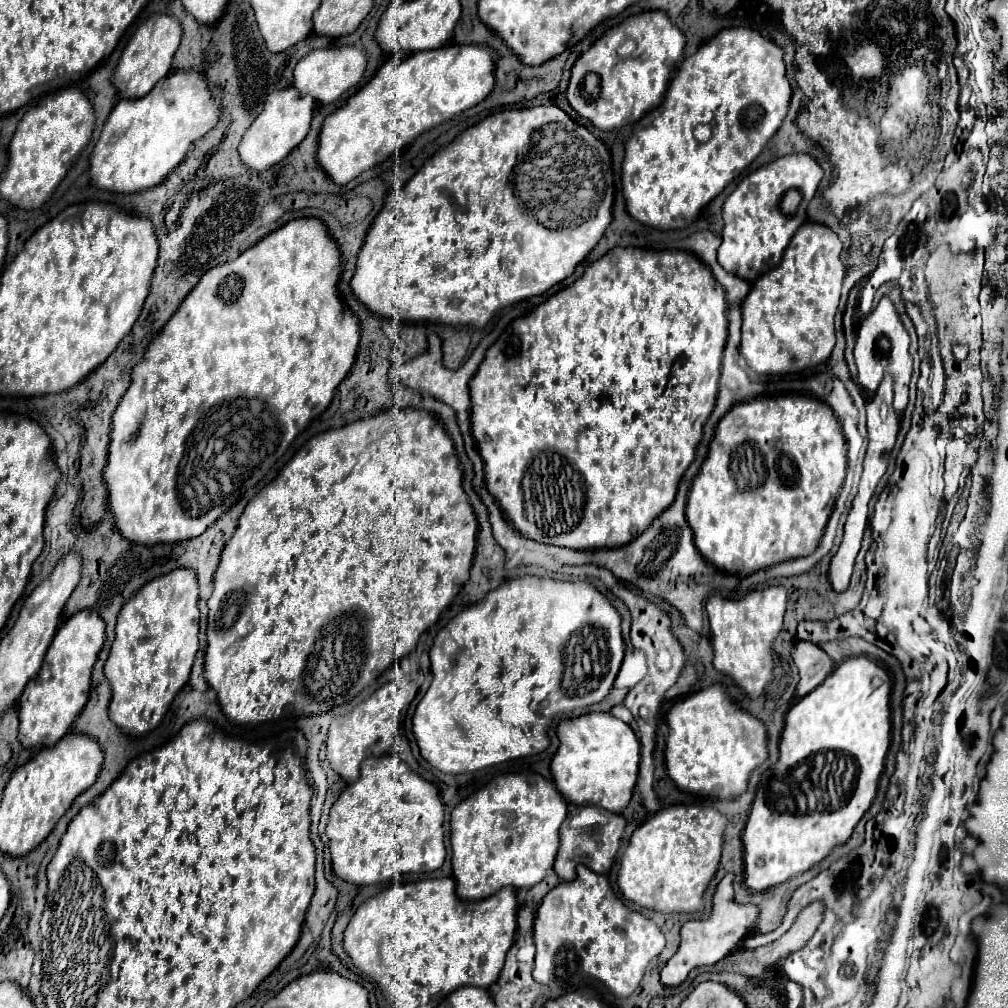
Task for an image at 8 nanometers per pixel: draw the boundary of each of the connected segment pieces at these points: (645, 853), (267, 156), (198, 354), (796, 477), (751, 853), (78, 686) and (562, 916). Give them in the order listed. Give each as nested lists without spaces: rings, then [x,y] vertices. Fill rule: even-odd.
[[[675,804],[669,808],[662,808],[649,816],[631,836],[629,846],[621,856],[621,870],[617,876],[617,886],[621,894],[655,912],[697,912],[703,908],[703,892],[707,890],[711,878],[717,872],[721,860],[721,846],[723,846],[723,830],[725,830],[725,816],[710,805]]]
[[[295,86],[271,92],[263,102],[263,112],[253,120],[239,144],[239,156],[243,164],[253,170],[269,170],[281,162],[307,136],[313,118],[313,104],[315,100],[297,92]]]
[[[295,218],[285,226],[281,226],[279,230],[265,236],[263,240],[259,240],[255,246],[245,250],[233,262],[217,266],[205,272],[205,276],[201,276],[197,288],[189,292],[189,296],[181,302],[171,320],[151,340],[141,362],[133,366],[131,386],[127,388],[117,410],[113,412],[113,430],[103,478],[109,490],[107,498],[109,510],[113,512],[117,530],[127,540],[145,546],[155,546],[155,544],[183,542],[203,534],[221,514],[225,514],[243,496],[247,488],[255,486],[271,470],[271,466],[285,454],[295,436],[303,432],[305,426],[329,406],[337,386],[349,374],[355,362],[355,352],[361,338],[359,320],[337,296],[339,274],[341,274],[341,252],[337,244],[329,238],[327,228],[321,224],[321,220]]]
[[[794,394],[783,395],[763,395],[749,402],[737,404],[733,406],[717,424],[717,432],[715,438],[711,440],[709,446],[709,454],[707,460],[703,462],[699,474],[695,476],[691,490],[689,490],[689,498],[687,498],[687,522],[693,528],[695,534],[695,546],[701,552],[701,556],[705,560],[709,560],[713,566],[717,566],[723,572],[729,574],[737,574],[737,576],[749,576],[761,568],[769,568],[773,564],[785,562],[785,560],[793,560],[793,558],[801,558],[811,554],[825,530],[825,524],[831,516],[831,510],[835,506],[835,500],[839,496],[839,490],[843,486],[845,480],[845,472],[847,472],[847,442],[841,430],[841,424],[837,424],[837,418],[833,416],[833,410],[829,408],[829,404],[821,404],[821,400],[817,400],[813,396],[803,396]]]
[[[857,656],[841,662],[815,690],[789,708],[779,744],[779,760],[761,776],[741,836],[745,886],[749,890],[763,892],[765,888],[787,882],[819,864],[835,846],[849,840],[877,794],[877,780],[889,748],[889,694],[891,680],[887,672],[869,658]]]
[[[81,610],[67,618],[67,622],[57,630],[47,654],[45,664],[31,680],[19,702],[19,742],[23,748],[35,746],[53,746],[61,740],[73,720],[79,716],[83,706],[89,700],[91,692],[91,670],[97,660],[97,654],[105,642],[105,622],[93,610]]]
[[[577,866],[577,880],[561,882],[541,902],[533,940],[537,946],[533,978],[559,992],[563,986],[581,982],[585,976],[603,982],[617,998],[631,996],[647,964],[663,950],[665,936],[647,916],[629,910],[611,890],[603,874]]]

